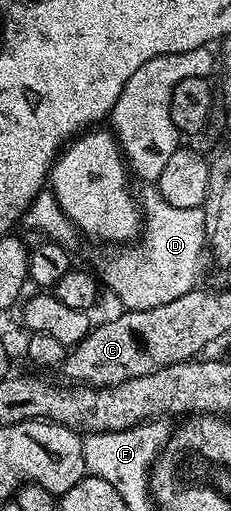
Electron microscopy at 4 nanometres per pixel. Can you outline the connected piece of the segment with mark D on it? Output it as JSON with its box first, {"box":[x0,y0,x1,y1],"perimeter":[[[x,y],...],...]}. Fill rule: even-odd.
{"box":[93,183,208,311],"perimeter":[[[154,183],[143,184],[141,188],[140,208],[144,214],[144,232],[140,237],[142,246],[139,249],[124,249],[128,247],[98,249],[94,253],[95,267],[93,266],[93,268],[96,270],[101,284],[103,286],[106,284],[118,296],[118,301],[122,304],[121,308],[126,311],[160,307],[166,301],[171,301],[188,291],[199,288],[201,281],[198,280],[205,275],[206,265],[208,269],[208,238],[202,208],[172,207],[172,203],[163,199],[161,188]]]}

